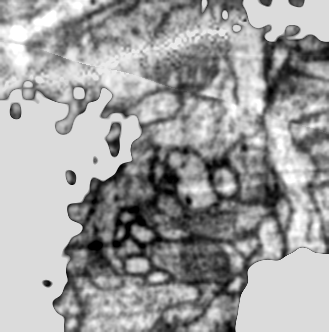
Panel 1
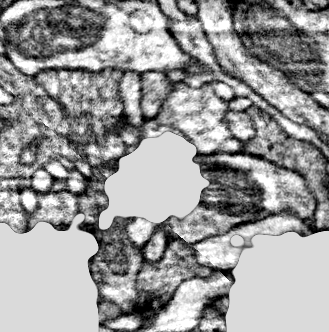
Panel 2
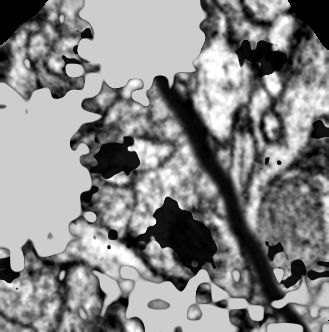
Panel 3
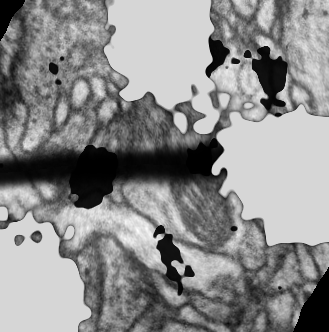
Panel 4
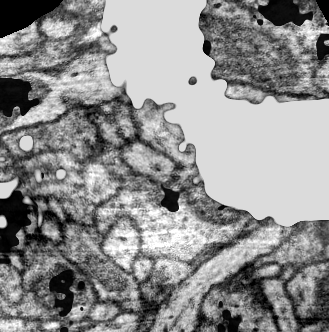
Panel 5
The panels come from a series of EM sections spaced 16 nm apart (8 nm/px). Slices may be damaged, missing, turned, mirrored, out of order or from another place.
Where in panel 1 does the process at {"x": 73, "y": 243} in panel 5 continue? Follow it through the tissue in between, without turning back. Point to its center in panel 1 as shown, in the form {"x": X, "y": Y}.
{"x": 228, "y": 222}

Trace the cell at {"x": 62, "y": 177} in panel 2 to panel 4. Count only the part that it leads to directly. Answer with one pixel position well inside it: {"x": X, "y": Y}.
{"x": 98, "y": 92}

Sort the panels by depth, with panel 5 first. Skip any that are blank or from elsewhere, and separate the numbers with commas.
5, 3, 1, 4, 2

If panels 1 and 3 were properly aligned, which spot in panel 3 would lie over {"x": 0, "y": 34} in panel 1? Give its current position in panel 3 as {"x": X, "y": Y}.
{"x": 271, "y": 169}

